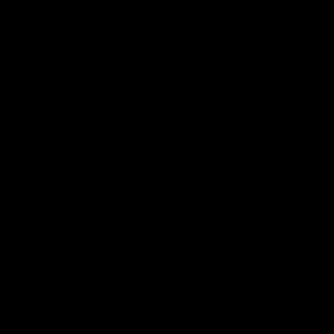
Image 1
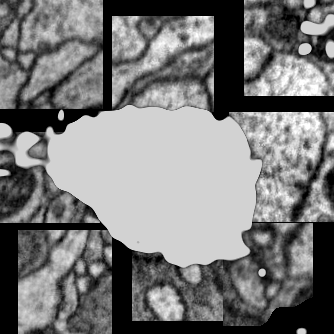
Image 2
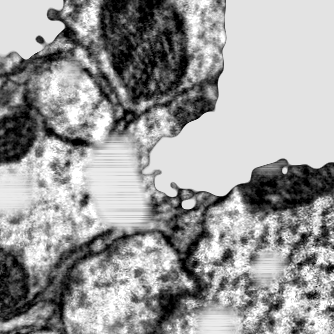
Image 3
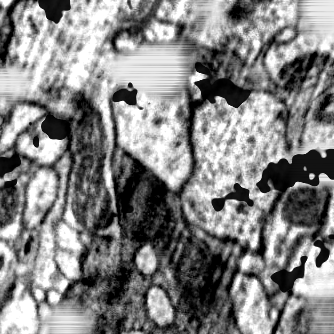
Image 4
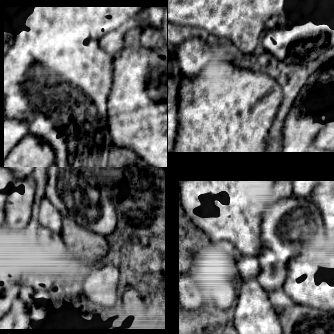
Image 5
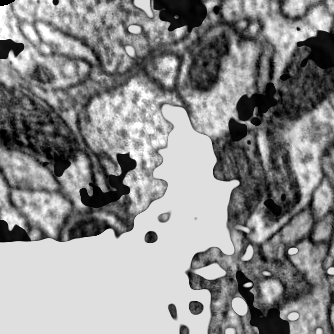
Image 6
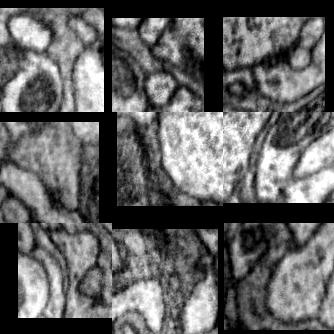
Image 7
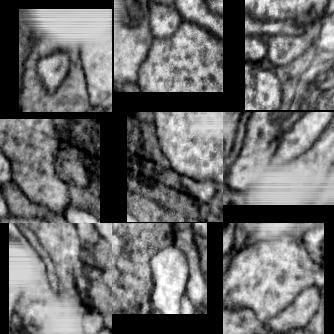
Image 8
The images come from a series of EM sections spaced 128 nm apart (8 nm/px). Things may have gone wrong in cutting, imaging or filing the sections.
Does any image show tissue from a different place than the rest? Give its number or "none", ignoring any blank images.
3

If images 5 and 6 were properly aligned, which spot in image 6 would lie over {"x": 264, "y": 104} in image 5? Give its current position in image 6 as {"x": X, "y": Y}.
{"x": 89, "y": 136}

